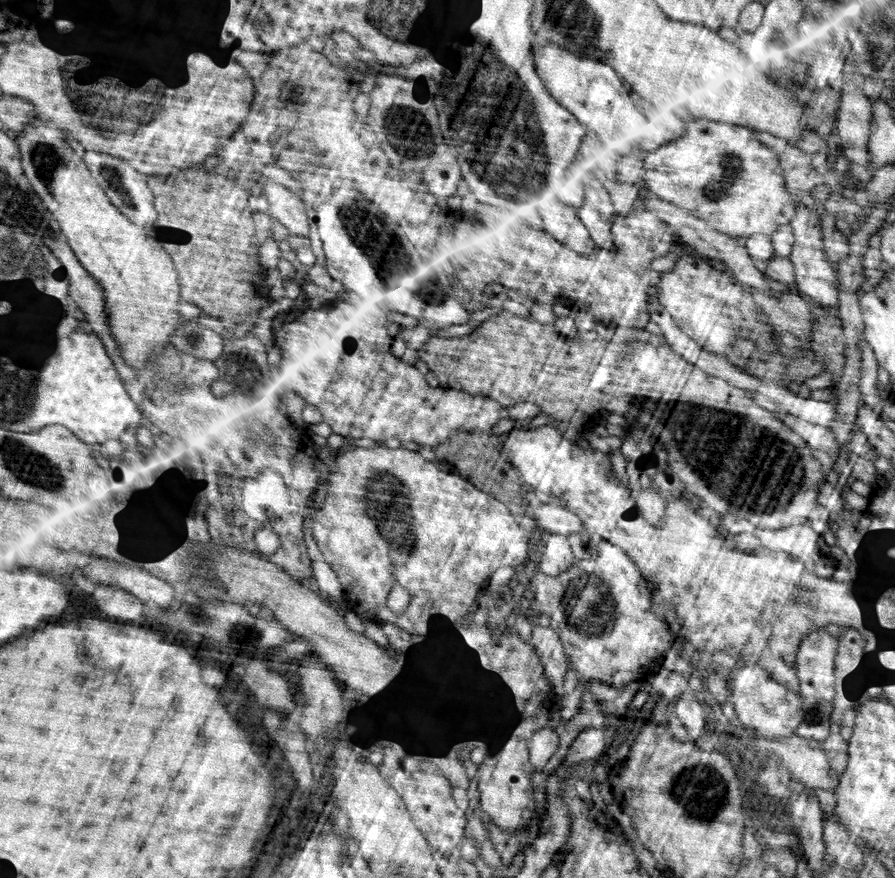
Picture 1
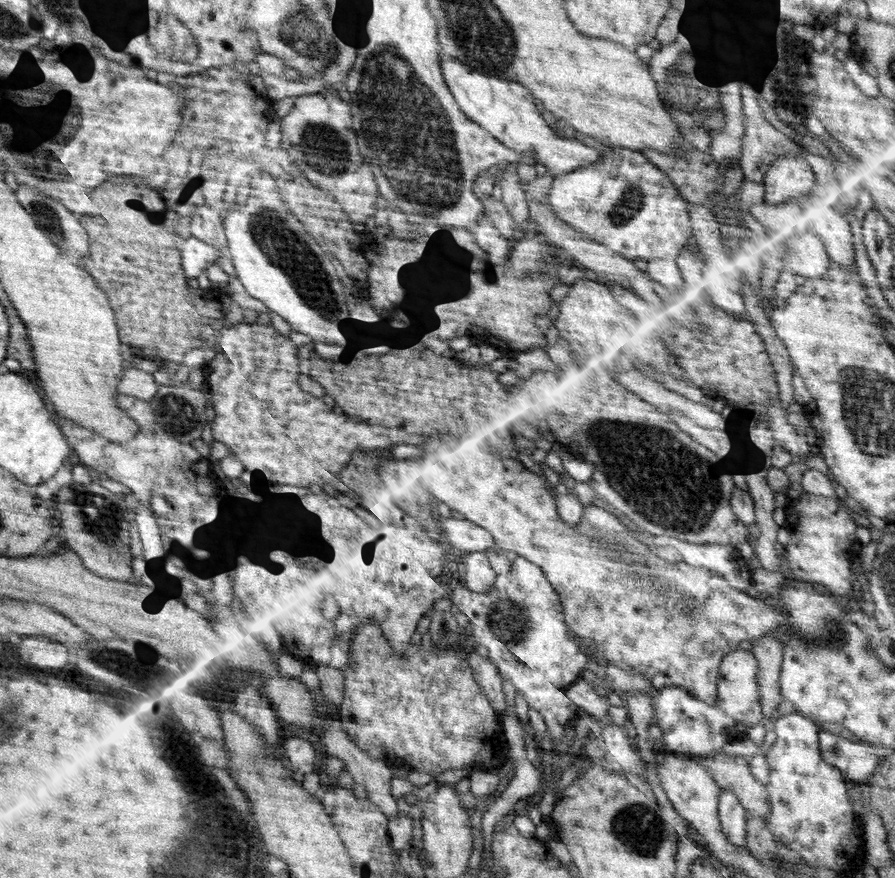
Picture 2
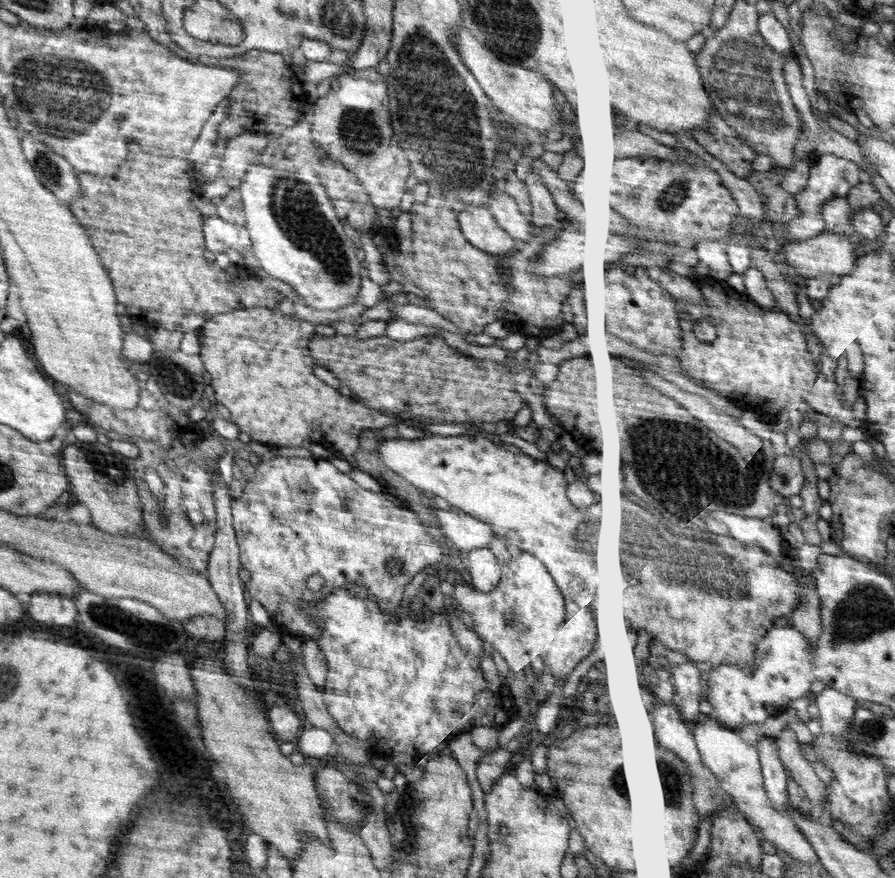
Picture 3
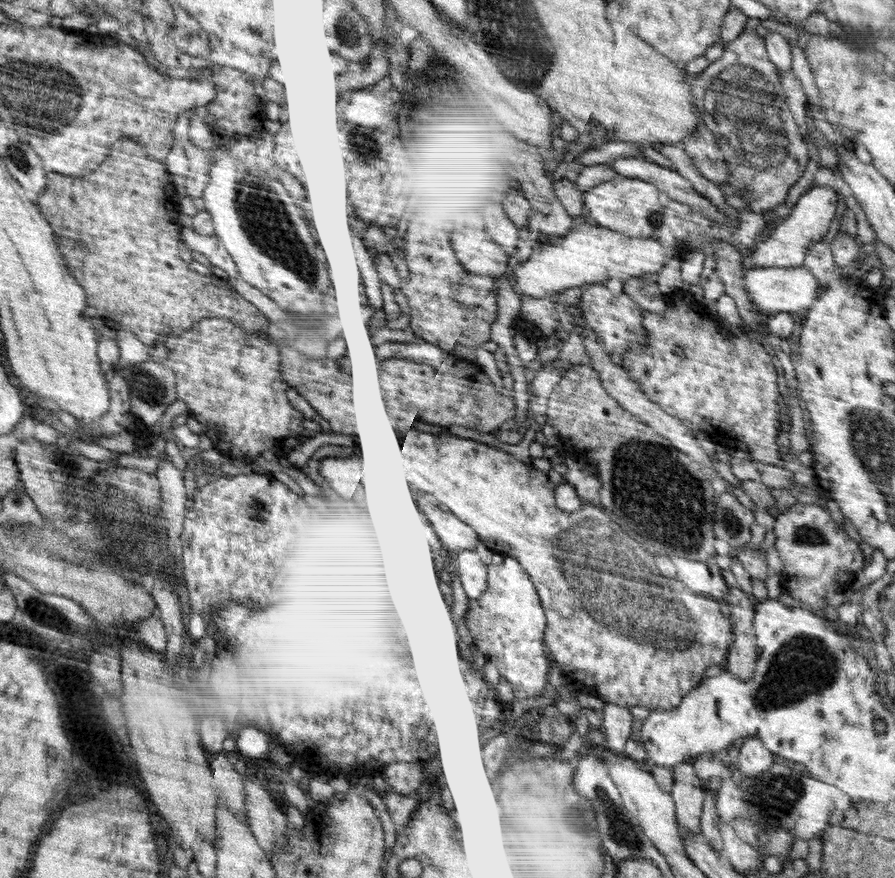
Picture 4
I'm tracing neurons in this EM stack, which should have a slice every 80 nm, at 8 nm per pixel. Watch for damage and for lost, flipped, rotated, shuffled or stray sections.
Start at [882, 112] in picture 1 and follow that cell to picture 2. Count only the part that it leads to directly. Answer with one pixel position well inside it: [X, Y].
[790, 178]

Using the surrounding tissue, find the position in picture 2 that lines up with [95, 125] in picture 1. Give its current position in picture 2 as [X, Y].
[30, 166]

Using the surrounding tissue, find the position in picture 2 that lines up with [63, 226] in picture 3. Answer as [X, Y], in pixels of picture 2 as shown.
[61, 267]

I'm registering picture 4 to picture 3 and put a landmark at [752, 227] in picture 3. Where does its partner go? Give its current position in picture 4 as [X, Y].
[732, 254]

